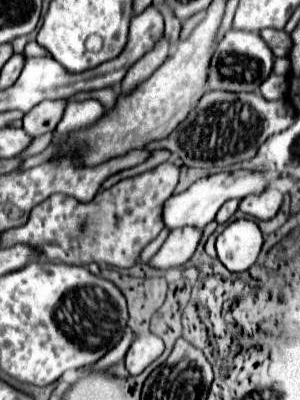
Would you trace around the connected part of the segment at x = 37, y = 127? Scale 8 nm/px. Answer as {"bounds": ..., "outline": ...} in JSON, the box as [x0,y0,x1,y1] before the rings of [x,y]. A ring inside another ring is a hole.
{"bounds":[24,101,66,139],"outline":[[[44,101],[30,109],[24,115],[24,131],[36,139],[44,133],[52,133],[60,121],[60,115],[64,113],[66,101]]]}

